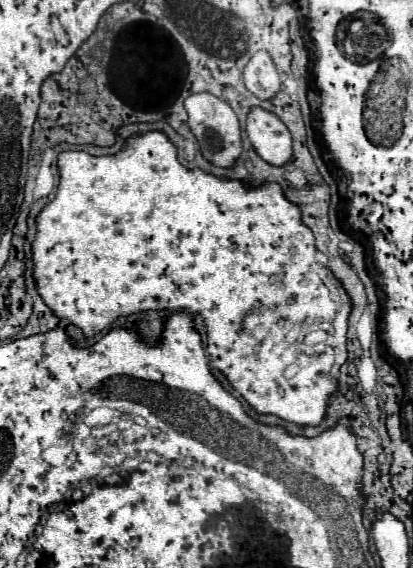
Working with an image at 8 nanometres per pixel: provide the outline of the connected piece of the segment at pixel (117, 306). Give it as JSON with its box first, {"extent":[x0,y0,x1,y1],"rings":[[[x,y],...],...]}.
{"extent":[32,133,350,425],"rings":[[[146,133],[142,137],[134,137],[128,147],[118,155],[92,157],[84,151],[64,151],[58,155],[58,171],[60,185],[56,197],[40,211],[36,217],[36,239],[32,243],[34,257],[34,281],[44,299],[44,303],[58,315],[72,321],[76,327],[84,331],[86,337],[92,337],[106,329],[120,315],[130,315],[146,309],[160,311],[198,311],[208,327],[208,355],[212,357],[212,365],[220,369],[228,383],[260,413],[278,415],[284,421],[298,425],[318,425],[326,413],[328,397],[338,387],[338,369],[346,361],[344,337],[348,329],[350,315],[350,299],[332,272],[324,265],[316,263],[316,247],[312,231],[300,221],[300,209],[286,201],[282,195],[282,187],[276,183],[266,183],[258,189],[248,189],[240,181],[218,179],[200,169],[186,169],[176,159],[176,147],[166,139],[164,133]]]}

